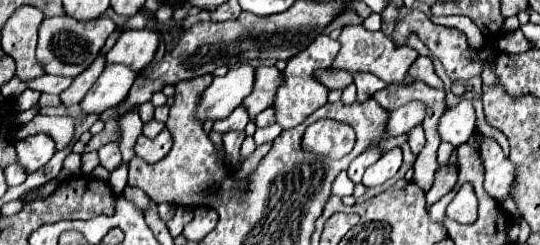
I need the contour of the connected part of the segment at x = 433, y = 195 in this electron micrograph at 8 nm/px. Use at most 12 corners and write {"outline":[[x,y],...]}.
{"outline":[[439,165],[427,191],[427,207],[455,187],[459,167]]}

